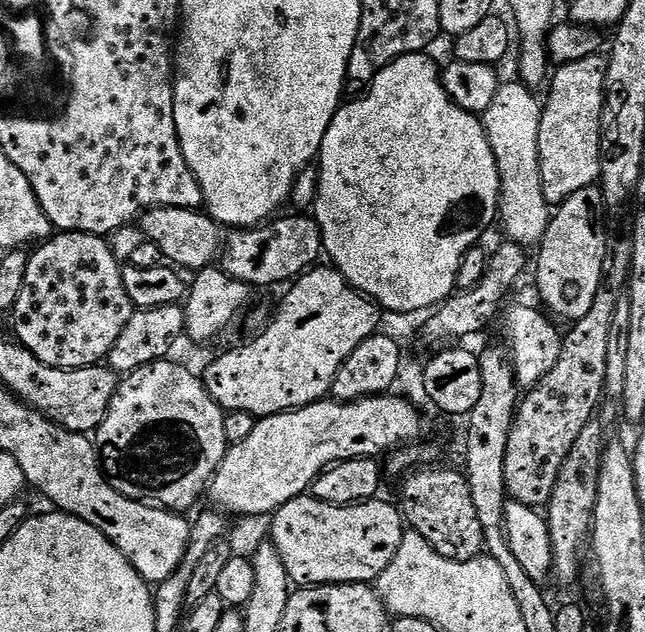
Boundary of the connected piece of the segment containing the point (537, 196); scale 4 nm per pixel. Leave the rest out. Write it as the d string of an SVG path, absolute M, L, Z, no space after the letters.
M523 82L516 84L501 83L498 94L494 94L494 102L482 113L486 138L490 142L490 150L494 152L498 174L500 175L500 207L498 224L504 227L504 236L518 245L539 245L546 234L550 219L550 205L542 194L542 186L536 182L540 179L540 163L538 162L538 126L540 125L541 97L536 97L531 87Z

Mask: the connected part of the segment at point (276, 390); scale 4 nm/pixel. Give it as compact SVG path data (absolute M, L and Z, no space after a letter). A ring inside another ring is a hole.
M313 266L291 281L288 293L280 300L276 308L276 317L269 319L262 330L249 344L241 348L232 348L224 352L205 372L202 379L210 398L218 402L225 413L245 412L254 417L273 416L279 412L289 412L307 404L317 404L332 391L334 374L358 350L358 346L366 338L377 331L382 317L380 305L361 294L335 266L320 268Z

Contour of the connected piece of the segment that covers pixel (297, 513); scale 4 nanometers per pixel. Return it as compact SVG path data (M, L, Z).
M305 494L278 509L270 520L270 543L278 550L282 566L286 566L289 581L296 586L368 584L376 581L382 570L394 562L394 554L398 554L398 546L402 546L406 531L399 507L380 499L365 500L363 504L327 504L311 494Z

